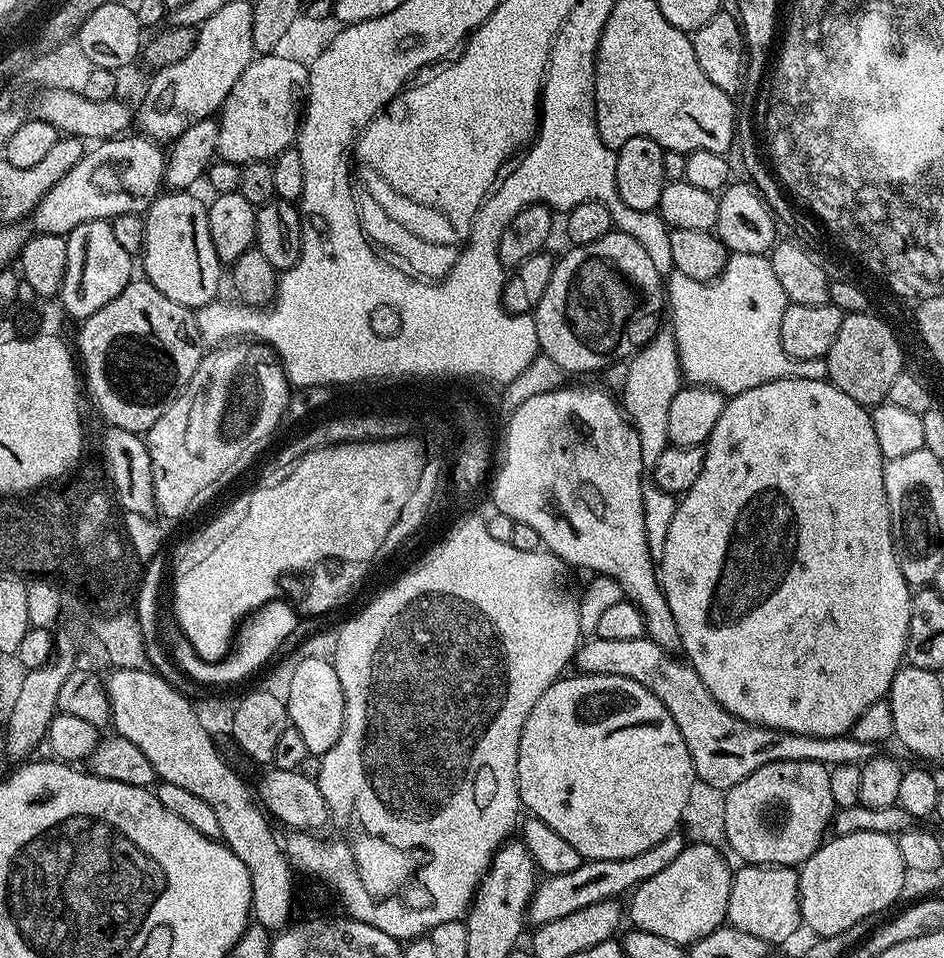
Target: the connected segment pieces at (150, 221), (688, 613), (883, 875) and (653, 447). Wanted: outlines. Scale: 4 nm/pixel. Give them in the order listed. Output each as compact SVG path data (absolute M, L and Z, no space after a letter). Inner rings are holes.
M168 190L157 195L143 213L145 236L142 258L143 275L155 288L162 290L170 302L199 310L217 299L222 265L210 242L208 209L205 201L191 196L188 190ZM165 195L165 196L164 196Z
M786 378L786 379L785 379L785 380L775 380L775 381L774 381L774 382L766 382L766 383L765 383L765 384L763 384L763 385L762 385L762 386L754 386L754 387L753 387L753 388L751 388L751 389L750 389L750 390L746 390L746 391L745 391L745 392L743 392L743 393L742 393L742 394L738 394L738 395L737 395L737 396L733 396L733 397L731 397L731 399L729 399L729 400L728 400L728 401L727 401L727 403L725 403L725 405L724 405L724 409L723 409L723 410L722 410L722 418L718 418L718 423L717 423L717 424L715 424L715 426L714 426L714 430L713 430L713 431L712 431L712 433L711 433L711 434L710 434L710 438L709 438L709 439L708 439L708 443L707 443L707 445L706 445L706 447L705 447L705 448L704 448L704 461L703 461L703 462L702 462L702 474L698 474L698 482L694 482L694 486L690 486L690 490L689 490L689 491L688 491L688 492L686 492L686 493L683 493L683 495L681 495L681 496L680 496L680 497L679 497L679 500L678 500L678 503L677 503L677 505L676 505L676 513L675 513L675 514L674 514L674 522L670 522L670 526L669 526L669 527L668 527L668 529L667 529L667 530L666 530L666 542L665 542L665 543L664 543L664 549L663 549L663 550L662 550L662 554L661 554L661 555L660 555L660 557L659 557L659 558L658 558L658 575L659 575L659 577L660 577L660 587L661 587L661 588L663 588L663 589L664 589L664 594L665 594L665 596L667 596L667 597L668 597L668 605L669 605L669 606L670 606L670 610L671 610L671 611L672 611L672 613L673 613L673 614L674 614L674 622L675 622L675 623L676 623L676 625L677 625L677 626L678 626L678 630L679 630L679 631L680 631L680 638L679 638L679 643L680 643L680 644L681 644L681 645L682 645L682 648L683 648L683 644L684 644L684 652L685 652L685 653L684 653L684 652L683 652L683 655L684 655L684 656L685 656L685 657L686 657L686 659L687 659L687 661L688 661L688 663L689 663L689 664L691 664L691 665L692 665L692 667L693 667L693 668L695 668L695 670L696 670L696 673L697 673L697 674L699 674L699 675L700 675L700 677L701 677L701 678L702 678L702 682L706 682L706 683L707 683L707 684L708 684L708 689L709 689L709 690L711 690L711 691L712 691L712 693L713 693L713 694L715 694L715 696L716 696L716 697L717 697L717 698L718 698L718 702L719 702L719 703L720 703L720 705L721 705L721 706L723 706L723 708L724 708L724 709L726 709L726 710L727 710L727 712L729 712L729 713L730 713L730 714L734 714L734 715L735 715L735 716L737 716L737 717L738 717L738 718L742 718L742 719L743 719L743 720L745 720L745 721L746 721L746 722L750 722L750 723L751 723L751 724L757 724L757 725L758 725L758 726L762 726L762 727L763 727L763 728L777 728L777 729L778 729L778 730L782 730L782 731L783 731L783 732L789 732L789 733L790 733L790 734L806 734L806 735L807 735L807 736L809 736L809 737L810 737L810 738L838 738L838 737L839 737L839 736L846 736L846 735L849 735L849 733L851 733L851 731L852 731L852 727L853 727L853 726L854 726L854 722L858 722L858 718L862 718L862 714L863 714L863 713L864 713L864 711L865 711L865 710L867 710L867 709L868 709L868 708L869 708L869 706L874 706L874 702L878 702L878 701L879 701L879 700L883 700L883 699L885 699L885 697L887 697L887 694L888 694L888 691L889 691L889 690L890 690L890 686L891 686L891 685L892 685L892 682L893 682L893 680L894 680L894 678L895 678L895 677L896 677L896 674L897 674L897 672L899 672L899 671L900 671L900 669L901 669L901 667L902 667L902 665L903 665L903 664L904 664L904 663L905 663L905 660L906 660L906 653L907 653L907 650L908 650L908 631L909 631L909 630L910 630L910 610L911 610L911 609L912 609L912 593L913 593L913 589L912 589L912 588L911 588L911 587L910 587L910 585L909 585L909 584L908 584L908 583L907 583L907 582L906 582L906 578L902 578L902 570L901 570L901 569L900 569L900 567L899 567L899 566L898 566L898 558L897 558L897 557L896 557L896 551L895 551L895 550L894 550L894 542L893 542L893 541L892 541L892 523L891 523L891 522L890 522L890 506L889 506L889 505L888 505L888 503L887 503L887 502L886 502L886 482L885 482L885 481L884 481L884 466L885 466L885 463L886 463L886 461L885 461L885 458L884 458L884 455L883 455L883 454L882 454L882 450L878 450L878 438L877 438L877 437L876 437L876 435L874 435L874 422L873 422L873 421L872 421L872 413L871 413L871 411L869 411L869 409L868 409L868 408L867 408L867 407L865 407L865 405L862 405L862 404L859 404L859 403L858 403L858 402L854 402L854 398L850 398L850 394L842 394L842 390L838 390L838 389L837 389L837 388L835 388L835 387L834 387L834 385L833 385L833 384L832 384L832 383L830 383L830 382L829 382L829 381L828 381L828 380L811 380L811 379L810 379L810 378Z
M859 832L858 834L846 834L845 836L833 835L827 842L821 844L818 851L811 856L809 860L804 861L798 868L800 874L800 918L805 929L809 928L817 937L842 934L849 930L856 923L862 923L863 920L875 917L875 912L884 912L900 896L900 891L904 888L904 875L906 869L904 859L898 850L895 839L886 834L874 834L873 832Z
M661 330L656 333L656 337L650 343L641 348L635 356L627 361L628 373L624 376L624 400L622 396L622 407L624 415L631 420L638 434L638 442L642 442L642 462L645 469L652 469L658 462L662 450L670 447L668 442L669 411L670 402L674 402L674 394L682 387L682 373L680 370L680 359L678 358L678 346L674 334L670 330Z

